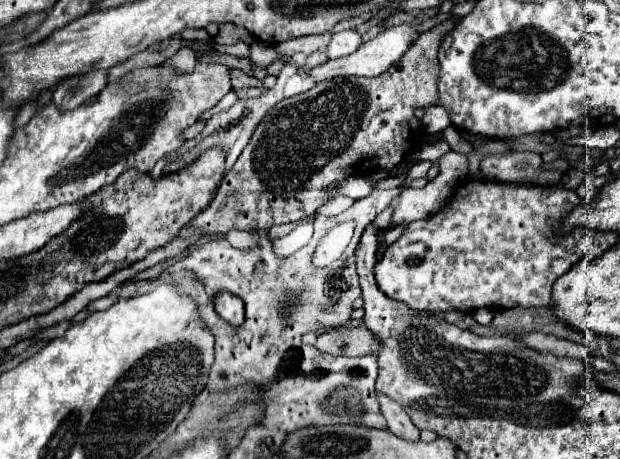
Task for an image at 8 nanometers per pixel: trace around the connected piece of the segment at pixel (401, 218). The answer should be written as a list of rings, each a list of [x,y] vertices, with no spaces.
[[[449,151],[445,153],[441,159],[439,159],[439,175],[429,181],[423,189],[411,189],[411,187],[405,187],[395,203],[395,211],[393,211],[393,227],[397,223],[411,223],[411,221],[417,221],[417,219],[423,219],[423,217],[429,217],[433,215],[435,211],[439,211],[455,193],[457,189],[457,183],[461,183],[469,173],[469,155],[461,155],[457,151]]]

